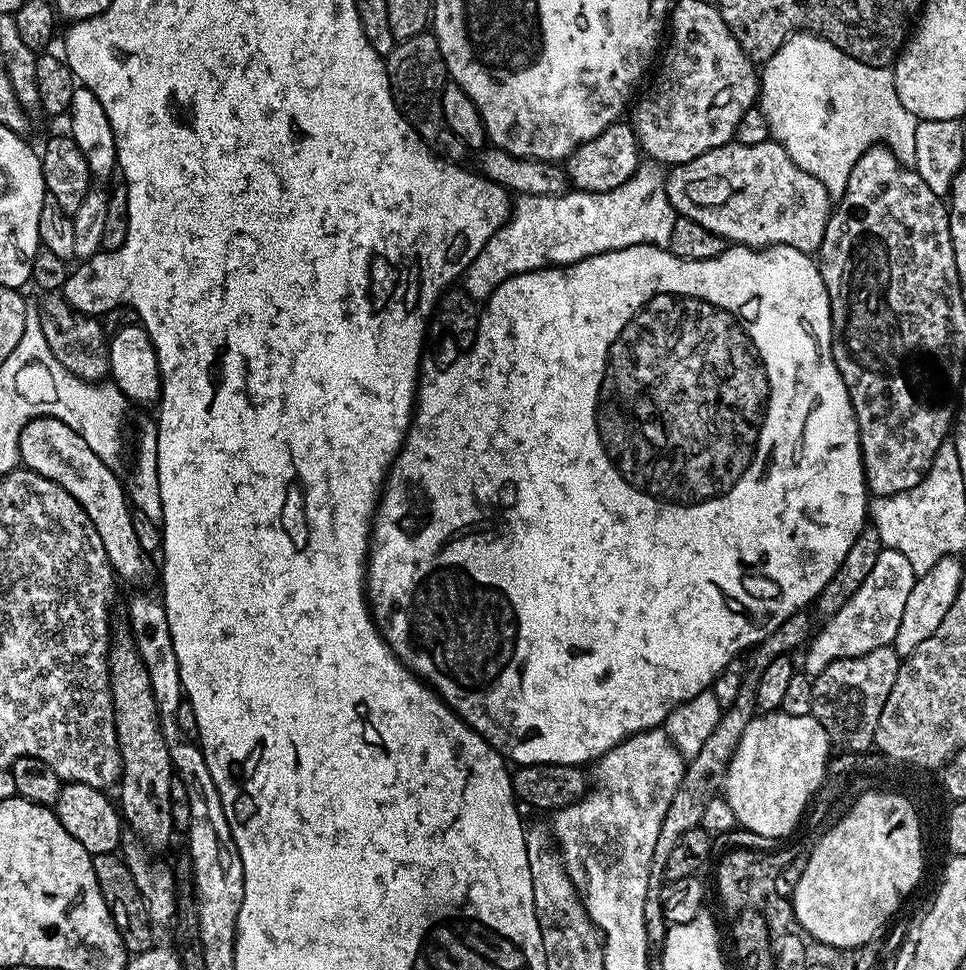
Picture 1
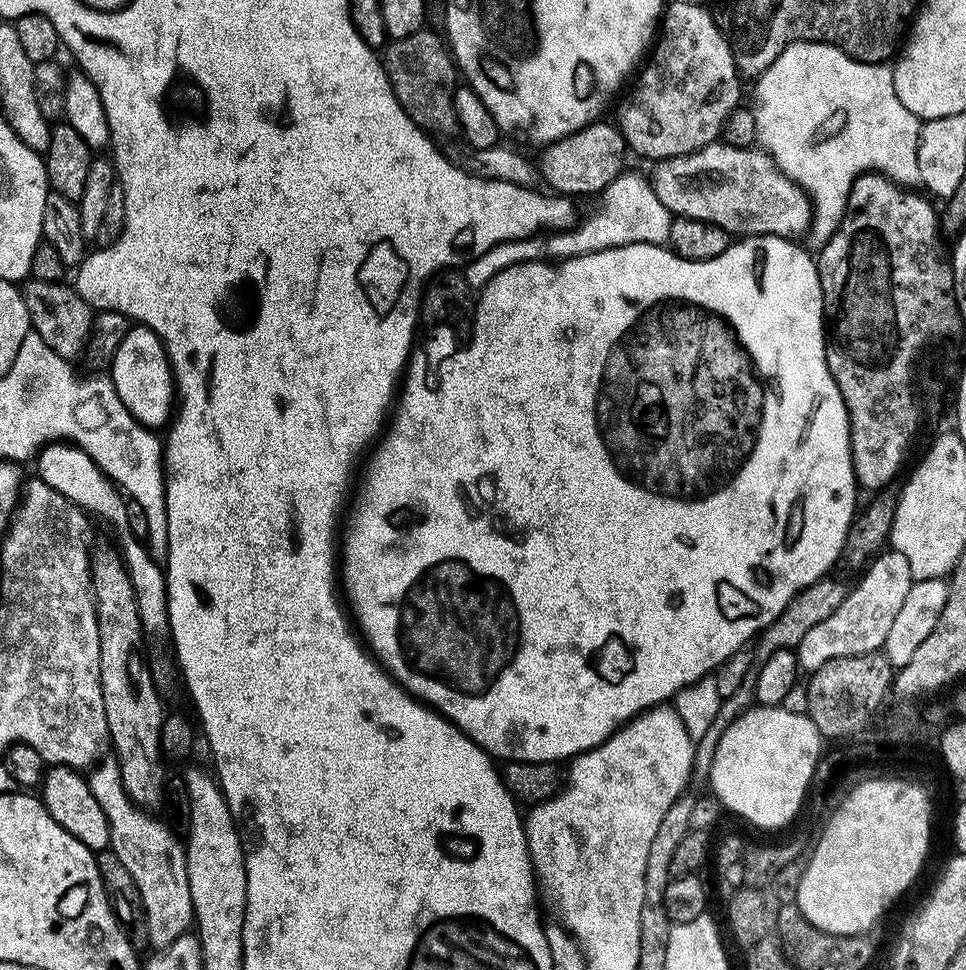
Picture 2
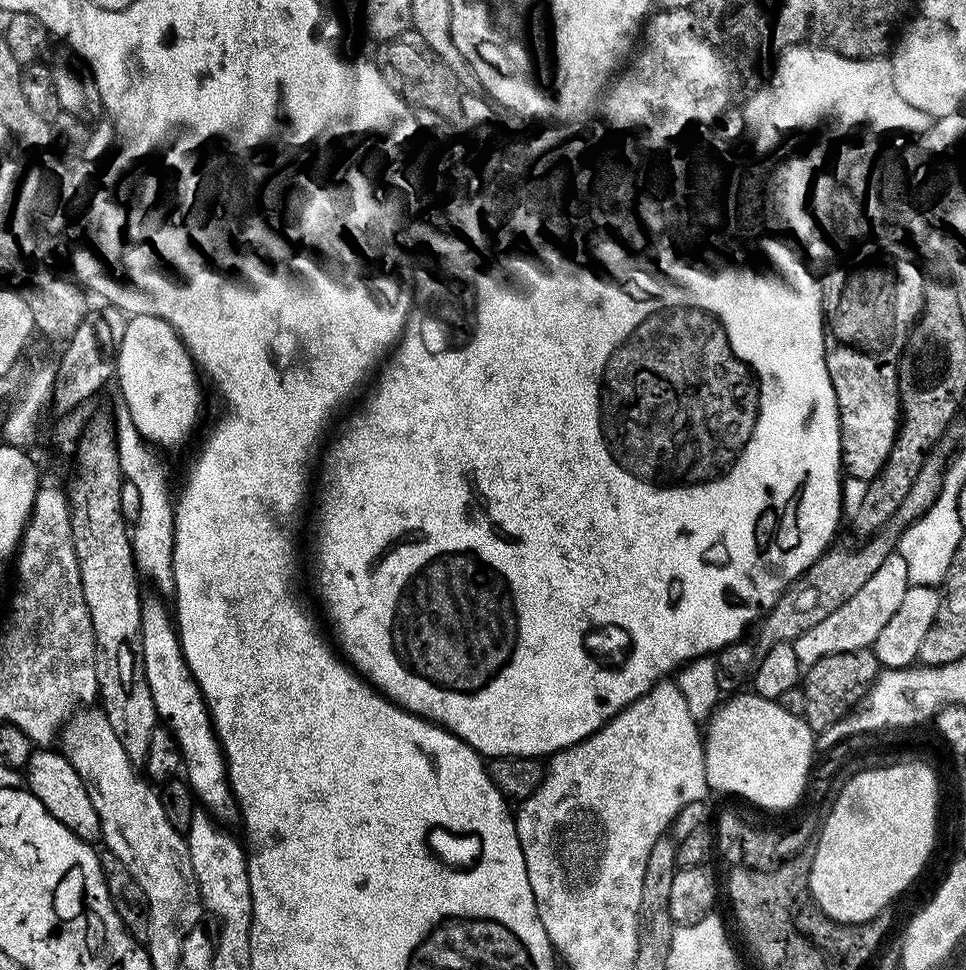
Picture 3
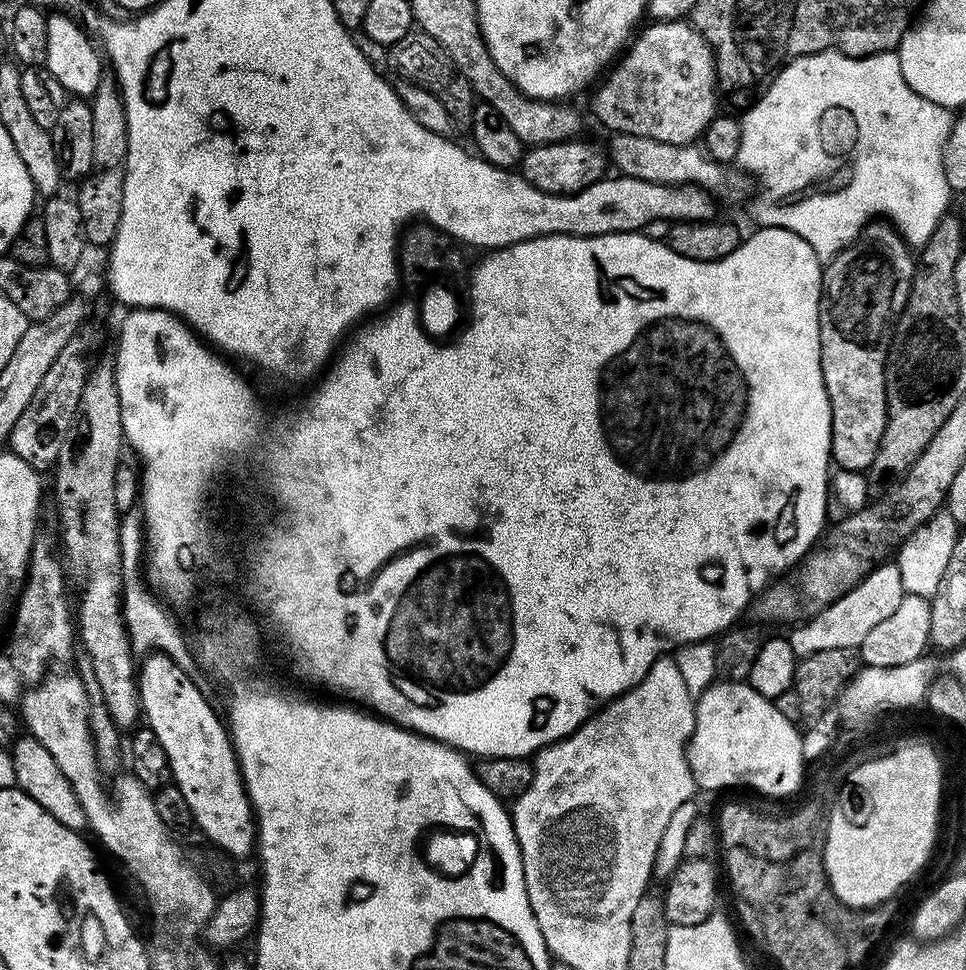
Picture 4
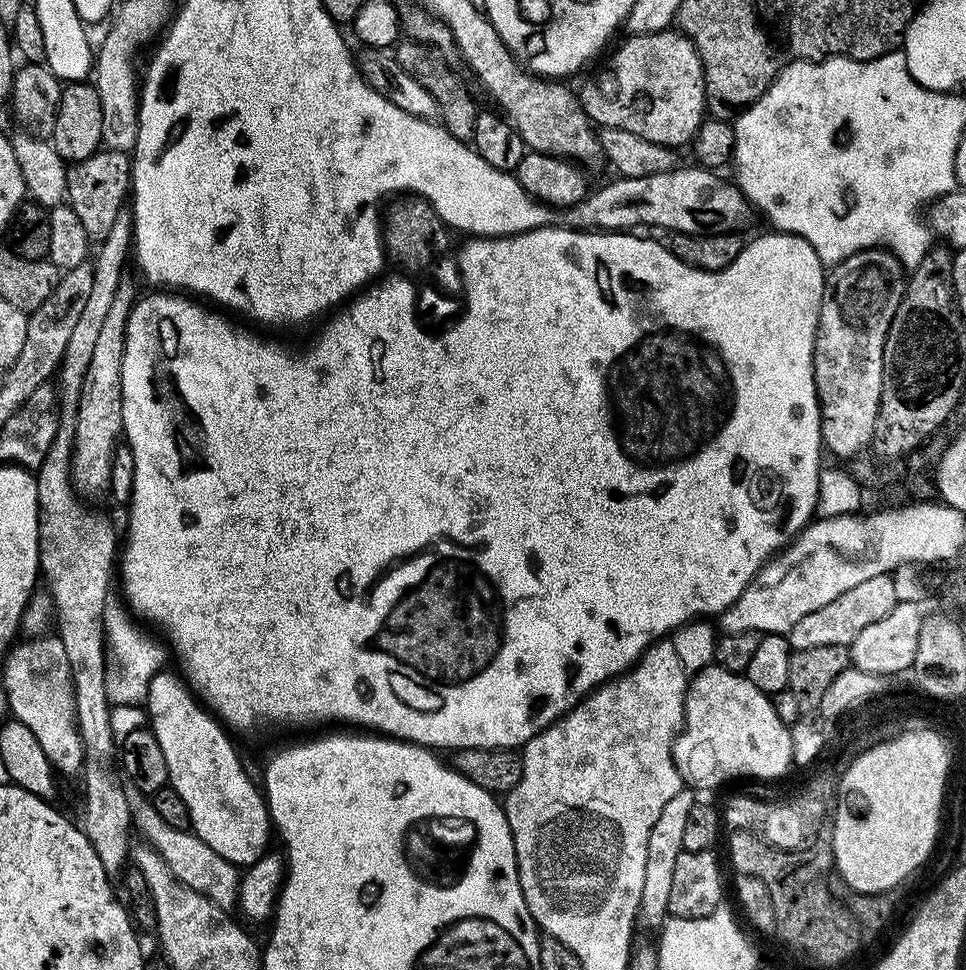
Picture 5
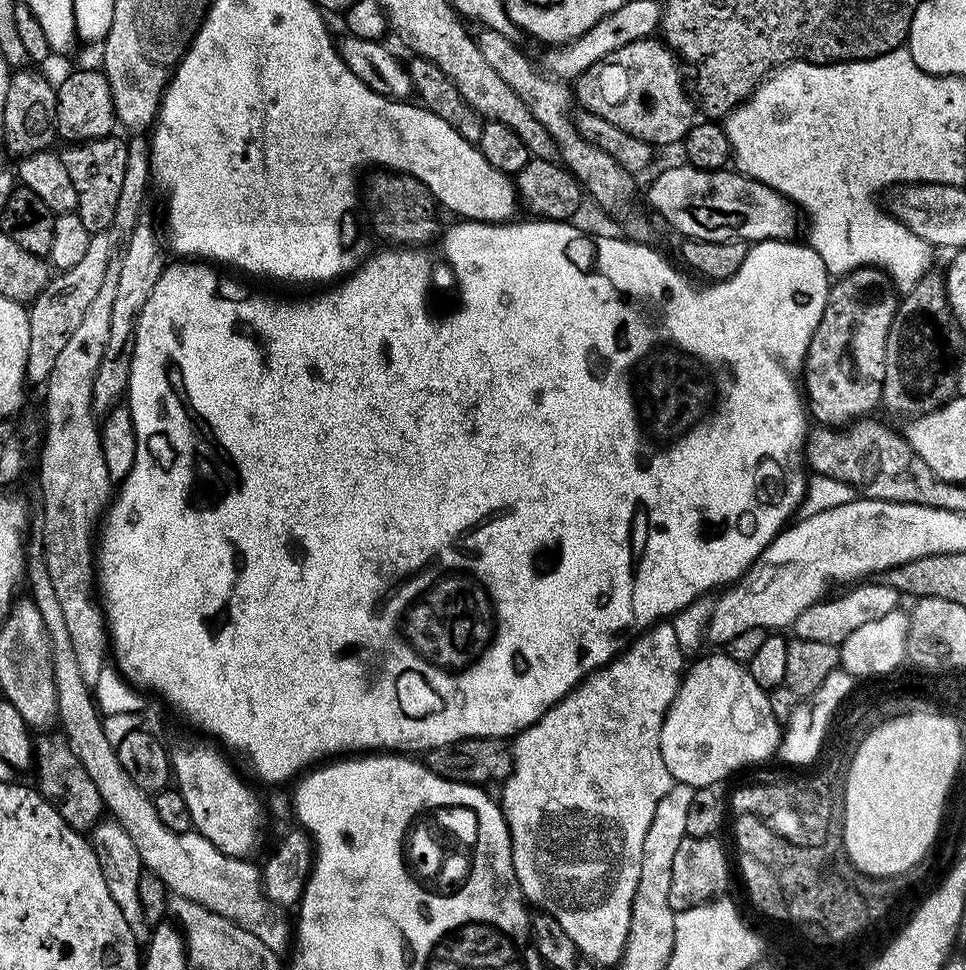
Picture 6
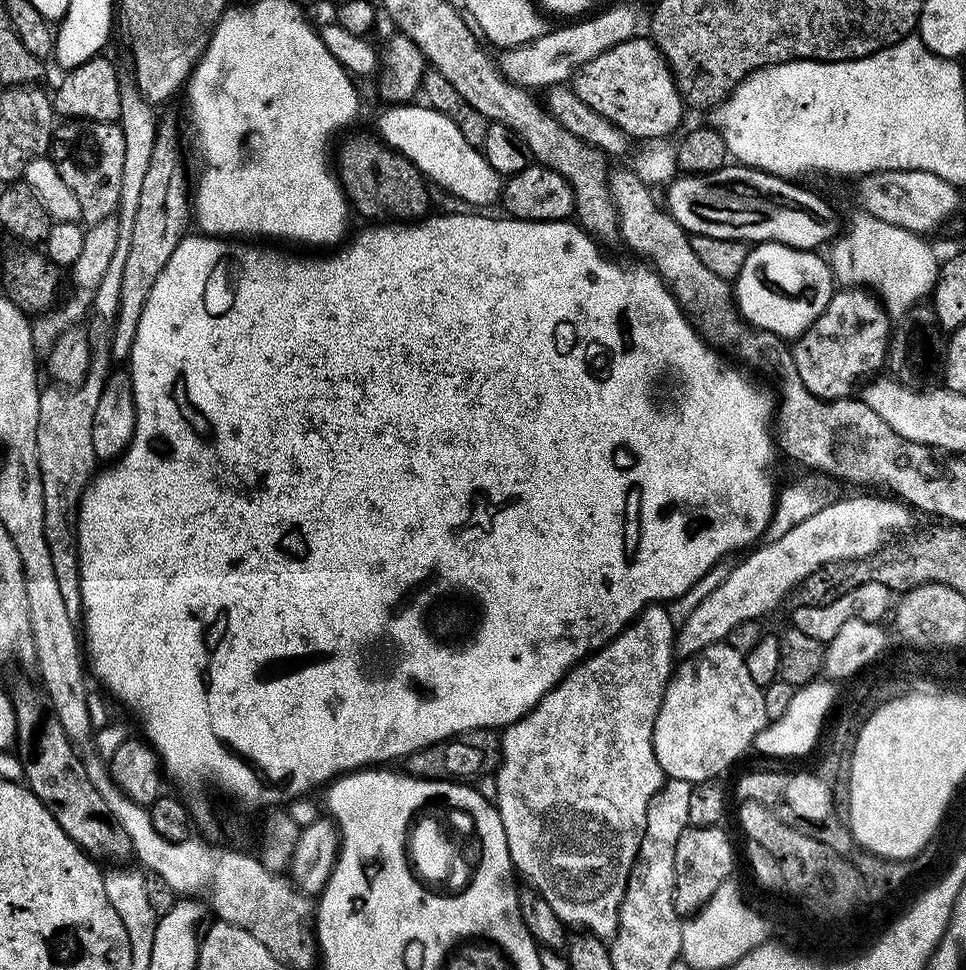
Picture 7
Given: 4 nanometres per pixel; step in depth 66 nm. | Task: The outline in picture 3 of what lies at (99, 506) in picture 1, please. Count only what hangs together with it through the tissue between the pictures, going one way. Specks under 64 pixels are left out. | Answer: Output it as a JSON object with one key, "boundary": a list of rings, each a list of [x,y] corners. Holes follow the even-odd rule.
{"boundary":[[[154,598],[143,599],[140,606],[140,636],[143,638],[143,672],[150,686],[157,717],[170,729],[184,759],[184,776],[199,803],[217,819],[235,817],[236,803],[228,783],[227,760],[212,725],[200,688],[181,650],[179,635],[170,612]]]}

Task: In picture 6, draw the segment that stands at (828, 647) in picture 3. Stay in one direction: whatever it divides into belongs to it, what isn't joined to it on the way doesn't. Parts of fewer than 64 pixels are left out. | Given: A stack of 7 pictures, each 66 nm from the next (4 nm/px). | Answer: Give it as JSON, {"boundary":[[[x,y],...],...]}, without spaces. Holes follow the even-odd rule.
{"boundary":[[[872,582],[857,583],[855,586],[844,590],[849,590],[849,592],[844,592],[841,596],[834,597],[835,595],[833,595],[831,598],[822,599],[814,606],[802,610],[802,614],[798,614],[798,618],[792,623],[791,627],[795,639],[809,640],[810,642],[830,642],[839,646],[843,640],[850,638],[850,634],[854,634],[854,630],[858,630],[858,626],[866,626],[866,622],[878,622],[878,618],[883,618],[885,614],[897,611],[899,604],[896,603],[902,600],[901,593],[890,587],[886,582],[880,582],[880,584],[868,583]]]}

